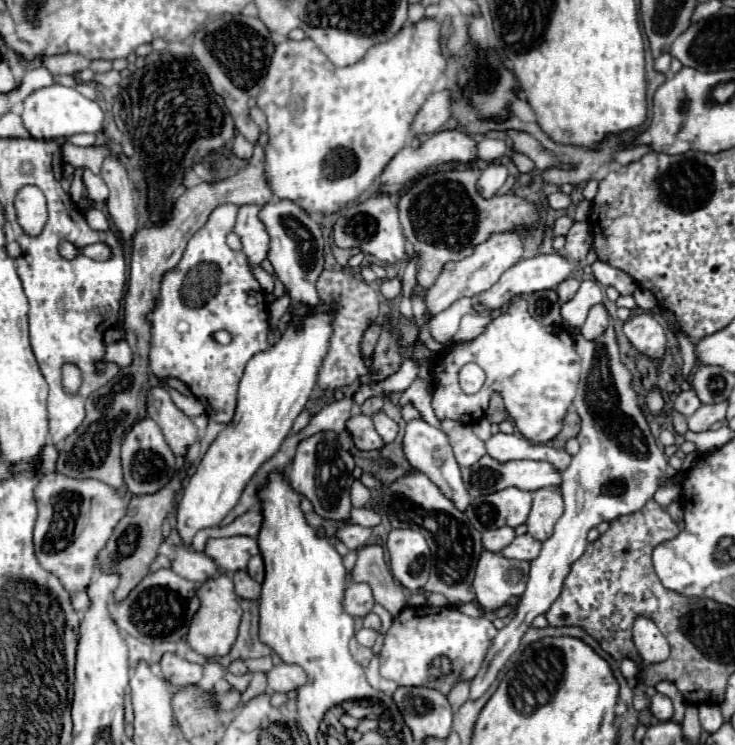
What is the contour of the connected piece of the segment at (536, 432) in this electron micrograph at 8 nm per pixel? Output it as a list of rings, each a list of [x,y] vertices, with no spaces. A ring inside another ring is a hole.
[[[515,297],[477,339],[453,343],[435,357],[432,407],[438,419],[455,419],[469,425],[483,417],[491,395],[499,393],[521,435],[533,443],[547,443],[561,431],[563,417],[575,399],[579,371],[581,363],[575,341],[565,327],[547,327],[535,321],[527,311],[527,301]],[[465,363],[477,363],[487,373],[487,385],[479,393],[466,394],[459,385],[458,371]]]

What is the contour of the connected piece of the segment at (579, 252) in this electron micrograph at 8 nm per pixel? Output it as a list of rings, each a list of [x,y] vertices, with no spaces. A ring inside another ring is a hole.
[[[573,223],[573,227],[569,229],[569,233],[565,237],[563,255],[567,255],[573,261],[579,261],[587,255],[591,243],[593,243],[591,227],[587,223]]]

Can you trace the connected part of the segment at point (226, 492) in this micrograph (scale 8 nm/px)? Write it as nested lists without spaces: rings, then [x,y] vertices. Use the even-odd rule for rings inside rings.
[[[317,305],[313,317],[305,317],[303,309],[295,311],[295,321],[287,327],[279,343],[263,353],[251,357],[245,375],[239,383],[237,411],[233,421],[217,435],[207,449],[195,475],[183,489],[177,505],[177,531],[185,547],[191,545],[195,533],[207,527],[219,527],[229,511],[239,503],[243,489],[259,471],[259,467],[275,455],[299,413],[305,409],[313,387],[317,385],[317,371],[329,349],[331,315],[325,305]]]

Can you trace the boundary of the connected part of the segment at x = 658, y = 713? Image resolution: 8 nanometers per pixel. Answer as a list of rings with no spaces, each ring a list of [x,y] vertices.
[[[657,693],[653,699],[651,699],[651,713],[659,719],[659,721],[669,721],[673,717],[673,703],[669,697]]]

